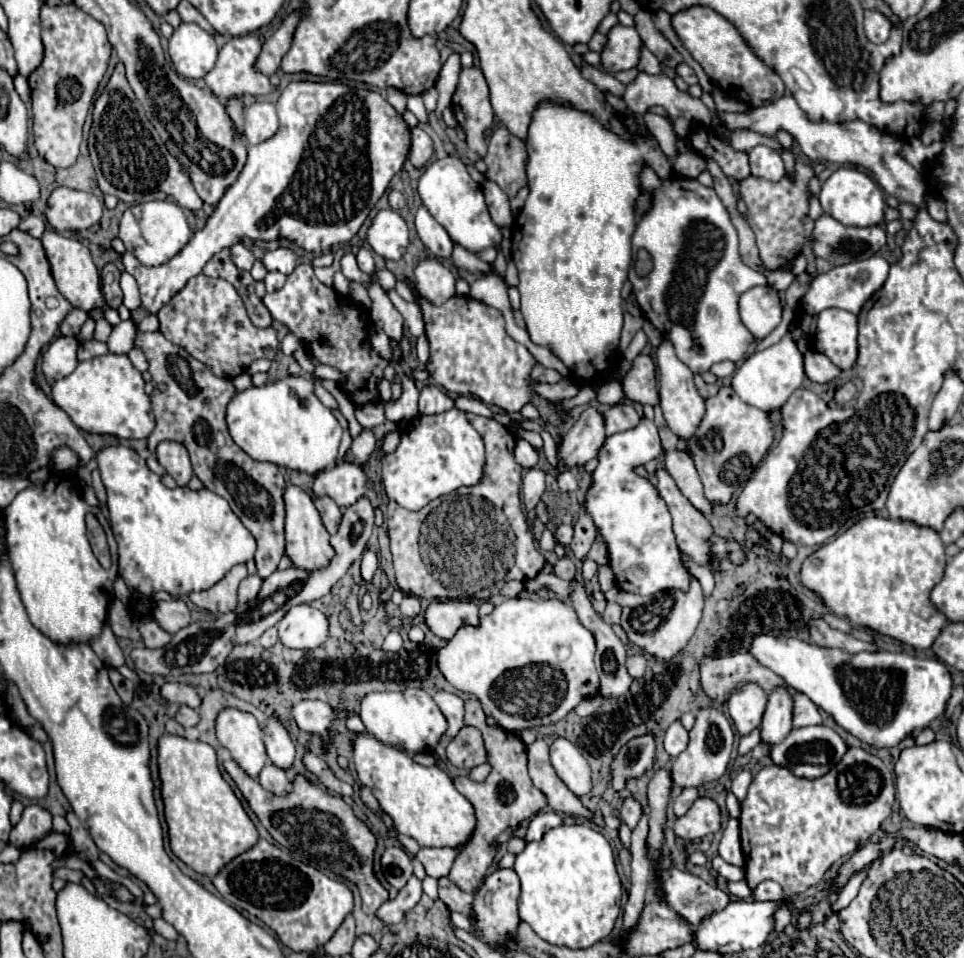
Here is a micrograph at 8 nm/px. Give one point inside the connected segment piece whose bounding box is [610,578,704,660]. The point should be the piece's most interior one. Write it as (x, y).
(662, 625)

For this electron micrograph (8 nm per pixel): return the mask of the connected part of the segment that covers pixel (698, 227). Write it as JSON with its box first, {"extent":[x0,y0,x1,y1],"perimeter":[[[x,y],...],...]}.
{"extent":[628,174,766,374],"perimeter":[[[676,174],[662,180],[660,188],[652,192],[648,212],[644,212],[638,220],[632,236],[632,248],[646,248],[654,262],[654,268],[646,278],[638,278],[630,270],[628,278],[632,282],[638,306],[646,320],[650,320],[660,334],[666,334],[666,338],[674,344],[678,358],[688,364],[694,374],[704,374],[712,364],[722,360],[740,362],[746,358],[746,350],[754,336],[750,336],[746,326],[740,322],[738,298],[742,292],[754,286],[766,286],[766,276],[742,262],[738,252],[738,232],[714,188]]]}

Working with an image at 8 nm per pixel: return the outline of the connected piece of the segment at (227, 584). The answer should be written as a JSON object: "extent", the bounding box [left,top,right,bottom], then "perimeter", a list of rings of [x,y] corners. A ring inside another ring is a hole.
{"extent":[190,566,246,614],"perimeter":[[[238,566],[232,568],[218,584],[214,584],[214,588],[208,588],[206,592],[192,592],[190,600],[202,608],[208,610],[212,614],[226,614],[226,612],[234,612],[236,608],[236,592],[238,592],[238,584],[242,582],[242,578],[246,578],[246,566]]]}

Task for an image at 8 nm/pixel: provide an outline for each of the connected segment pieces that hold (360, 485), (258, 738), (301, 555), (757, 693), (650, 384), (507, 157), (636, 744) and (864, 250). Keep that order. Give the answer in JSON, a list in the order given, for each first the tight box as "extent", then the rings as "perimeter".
[{"extent":[312,462,372,506],"perimeter":[[[340,462],[334,468],[322,470],[316,476],[312,490],[314,490],[316,496],[330,496],[338,506],[352,506],[352,504],[356,504],[358,498],[362,498],[370,490],[370,486],[372,486],[372,482],[366,476],[366,472],[364,472],[362,466],[358,466],[356,462]]]},{"extent":[216,708,268,780],"perimeter":[[[226,708],[218,714],[216,734],[224,748],[230,750],[234,762],[254,780],[268,762],[262,730],[252,714]]]},{"extent":[284,484,334,568],"perimeter":[[[294,484],[286,486],[284,492],[284,504],[286,504],[286,554],[290,556],[292,564],[296,568],[324,568],[330,562],[330,556],[334,556],[334,548],[330,548],[330,534],[326,532],[318,510],[314,508],[312,498]]]},{"extent":[728,682,768,736],"perimeter":[[[746,682],[728,698],[728,712],[740,736],[760,726],[766,702],[768,694],[756,682]]]},{"extent":[622,356,658,404],"perimeter":[[[638,356],[630,370],[622,378],[622,390],[624,396],[632,402],[640,404],[658,404],[658,392],[656,392],[656,366],[650,356]]]},{"extent":[484,126,526,198],"perimeter":[[[504,126],[490,136],[484,162],[488,166],[486,178],[494,180],[510,198],[526,186],[526,148],[522,140],[510,134]]]},{"extent":[612,736,654,792],"perimeter":[[[640,736],[638,740],[630,740],[626,748],[614,758],[614,780],[612,788],[620,792],[628,778],[642,776],[654,764],[654,736]]]},{"extent":[812,216,886,266],"perimeter":[[[822,216],[816,220],[812,240],[814,254],[838,266],[874,256],[886,244],[886,232],[880,226],[854,228],[840,224],[832,216]]]}]

